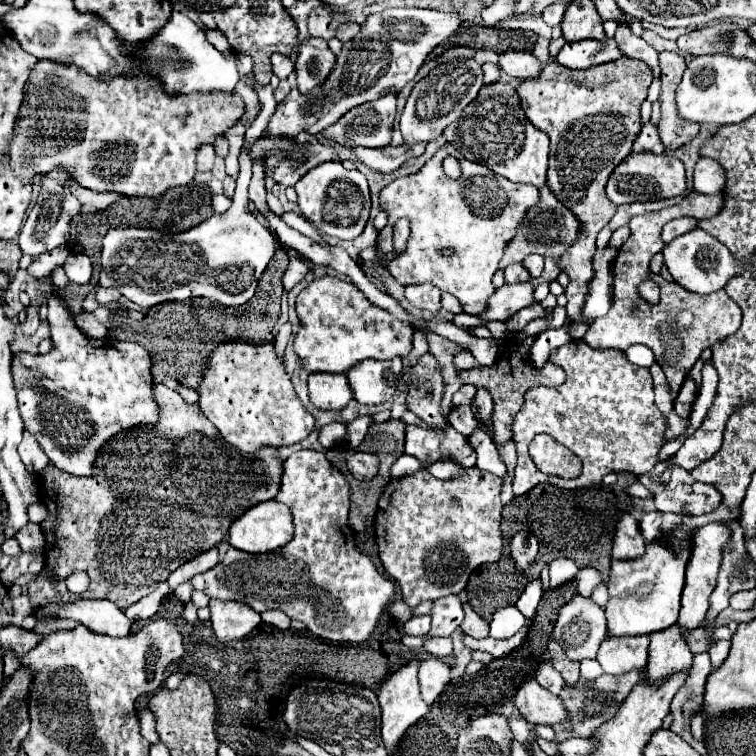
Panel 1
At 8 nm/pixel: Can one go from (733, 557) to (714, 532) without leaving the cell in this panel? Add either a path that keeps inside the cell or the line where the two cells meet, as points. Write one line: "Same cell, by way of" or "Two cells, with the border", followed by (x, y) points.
Two cells, with the border (706, 620), (710, 607), (709, 599), (714, 591), (714, 586), (716, 586), (723, 553), (733, 538), (733, 530), (728, 522)

